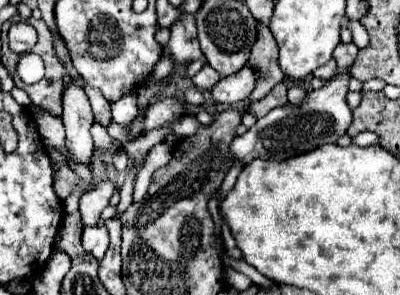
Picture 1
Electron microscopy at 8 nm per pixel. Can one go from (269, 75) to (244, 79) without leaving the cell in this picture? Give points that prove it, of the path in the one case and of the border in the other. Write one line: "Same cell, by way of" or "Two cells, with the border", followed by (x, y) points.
Two cells, with the border (247, 65), (260, 72), (259, 81), (257, 82), (255, 89), (252, 91), (250, 100), (247, 103)

